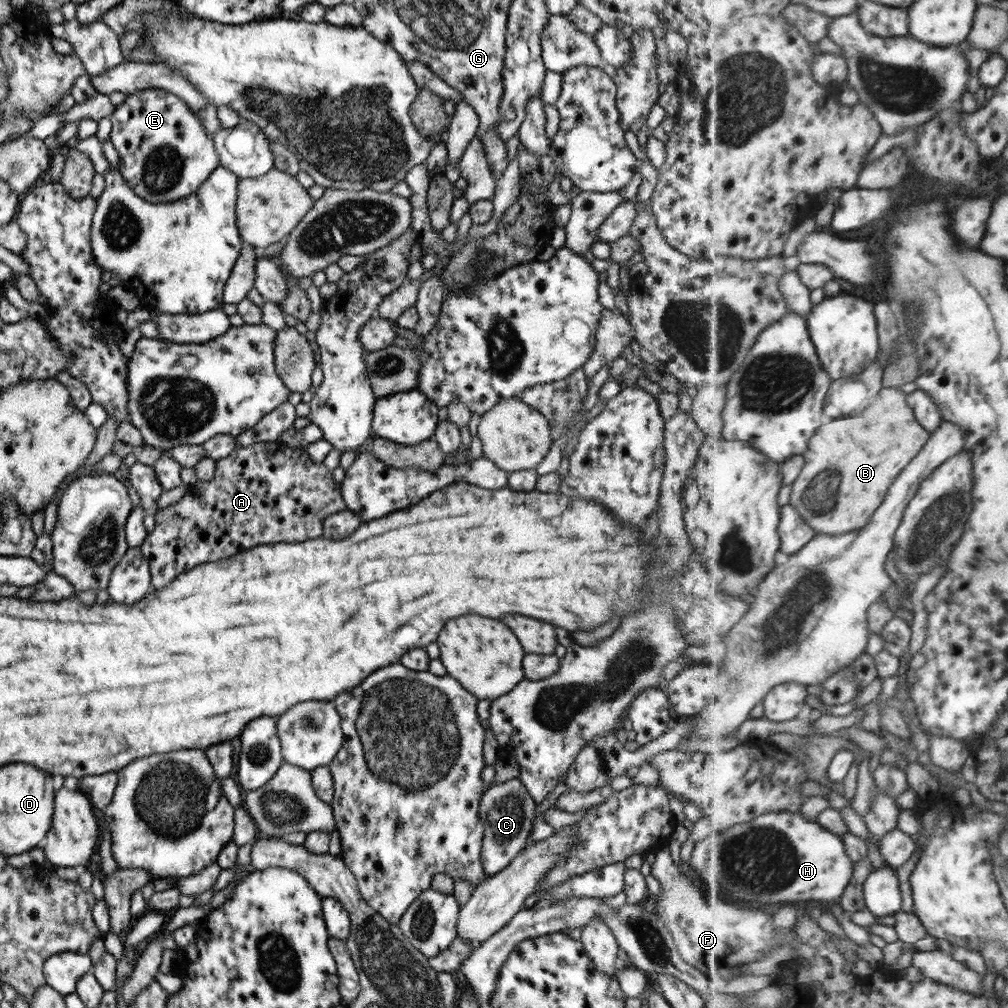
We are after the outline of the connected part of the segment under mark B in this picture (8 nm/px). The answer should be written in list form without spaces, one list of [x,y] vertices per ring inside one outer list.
[[[884,387],[882,393],[862,413],[854,418],[827,420],[810,441],[809,452],[803,454],[807,465],[793,484],[791,504],[822,534],[846,534],[870,524],[872,517],[889,496],[890,486],[914,462],[929,444],[933,434],[921,423],[917,411],[910,406],[910,396],[901,387]]]

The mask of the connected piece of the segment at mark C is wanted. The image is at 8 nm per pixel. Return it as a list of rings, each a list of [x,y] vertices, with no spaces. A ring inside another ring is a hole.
[[[510,782],[513,786],[512,795],[507,799],[503,783],[485,789],[479,804],[479,815],[484,825],[484,836],[481,848],[482,870],[487,876],[501,872],[513,858],[525,847],[526,839],[532,832],[536,818],[536,804],[524,784]]]

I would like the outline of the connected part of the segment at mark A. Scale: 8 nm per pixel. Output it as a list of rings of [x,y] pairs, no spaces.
[[[258,442],[247,447],[235,448],[226,458],[216,461],[214,477],[209,481],[197,481],[188,486],[186,494],[174,504],[167,506],[165,509],[158,509],[155,514],[154,530],[147,533],[144,542],[141,544],[142,554],[149,560],[149,571],[151,572],[151,583],[153,590],[165,588],[179,574],[194,568],[195,566],[214,562],[222,558],[228,558],[242,551],[253,549],[254,546],[263,544],[274,544],[277,542],[304,542],[323,536],[323,522],[327,516],[344,511],[347,509],[344,497],[342,496],[341,483],[332,479],[332,471],[324,463],[315,463],[306,452],[305,447],[291,446],[288,444],[270,444],[270,442]]]

